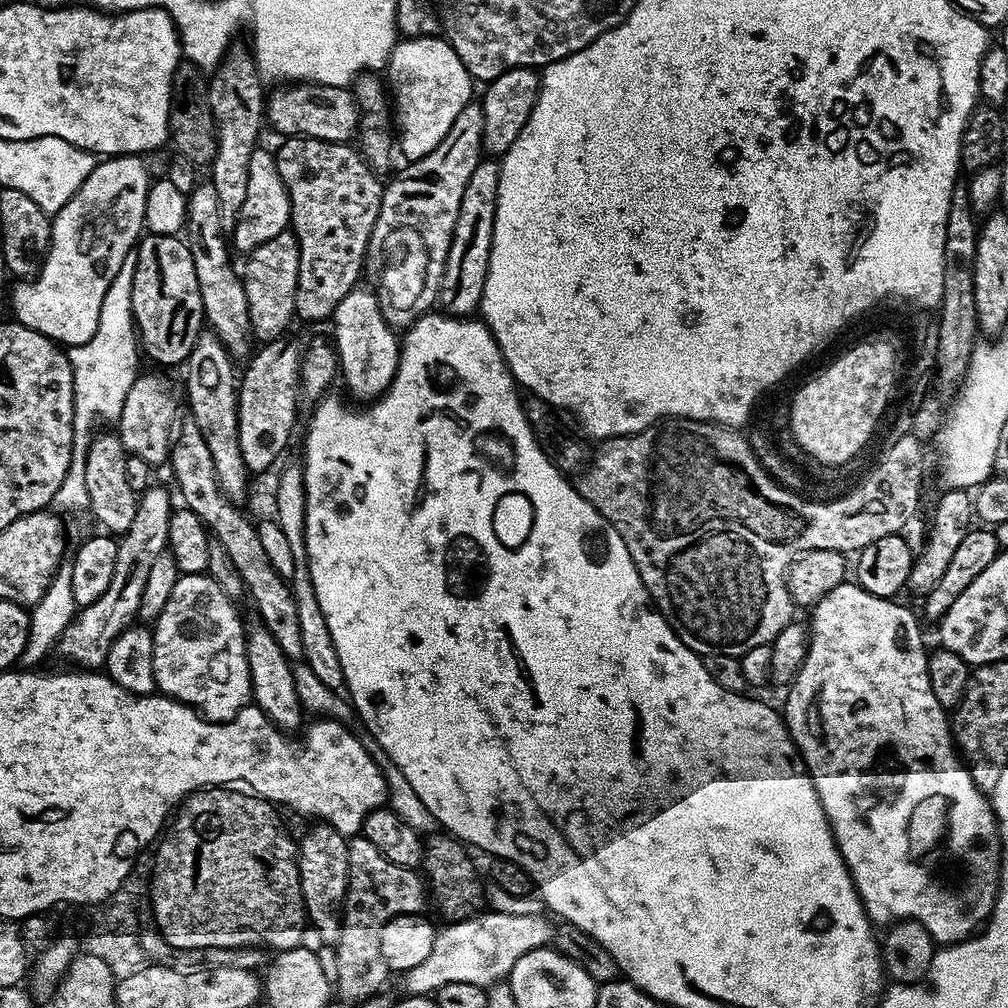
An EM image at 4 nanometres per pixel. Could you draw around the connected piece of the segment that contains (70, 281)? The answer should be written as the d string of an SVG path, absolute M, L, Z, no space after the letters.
M140 156L109 157L92 168L70 202L52 218L48 253L40 271L12 288L15 323L38 330L61 346L86 343L98 330L102 300L123 259L137 247L145 229L151 176Z

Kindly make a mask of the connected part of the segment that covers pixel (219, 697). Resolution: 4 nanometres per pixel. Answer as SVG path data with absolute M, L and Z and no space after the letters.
M181 574L170 594L170 602L154 622L151 629L154 642L154 678L156 687L165 696L189 704L205 720L223 722L233 720L252 700L252 683L248 665L246 624L236 617L237 605L222 590L210 586L204 574Z

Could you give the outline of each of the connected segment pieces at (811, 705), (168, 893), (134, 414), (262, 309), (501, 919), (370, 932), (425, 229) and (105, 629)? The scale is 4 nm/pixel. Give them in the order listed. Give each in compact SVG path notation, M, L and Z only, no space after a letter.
M845 582L834 586L834 590L827 592L817 604L811 605L812 632L810 628L806 636L804 661L795 682L787 689L788 701L782 707L782 715L788 725L788 733L796 743L796 751L800 753L808 776L814 782L814 790L818 790L822 810L830 822L836 845L850 870L856 893L864 903L869 920L876 926L916 920L926 926L937 945L956 944L973 935L991 916L992 907L996 905L996 895L1000 892L1000 826L996 822L991 799L978 790L963 759L958 755L952 738L949 713L930 690L928 652L924 648L920 624L906 605L896 603L900 602L887 596L870 594L855 582Z
M217 786L193 792L179 805L178 811L171 817L159 841L161 844L156 852L156 861L152 864L152 901L150 901L152 919L166 943L175 948L263 948L277 953L301 947L300 939L306 927L306 915L300 885L300 871L296 865L297 845L284 833L284 828L276 817L277 809L269 801L262 800L259 796L244 790L232 791L236 790L228 786Z
M142 374L136 378L124 400L121 416L116 421L116 434L129 455L157 466L169 459L177 416L178 402L167 382L158 376Z
M290 230L278 233L270 242L262 242L253 252L247 253L242 268L242 279L246 290L246 302L250 314L250 326L257 341L267 342L281 339L296 316L296 287L300 247L296 235Z
M493 910L476 913L441 927L435 936L434 949L419 966L403 975L404 992L412 996L431 995L450 982L467 982L489 988L507 979L515 962L530 950L547 947L555 939L555 925L543 913L518 916Z
M357 834L348 840L348 889L346 890L346 898L344 899L344 915L342 916L341 933L338 937L338 942L334 945L336 952L336 972L334 968L334 992L337 997L341 996L344 1000L357 1000L363 1002L371 1000L373 996L381 991L380 987L384 984L384 979L390 976L386 962L382 958L382 926L390 918L398 918L399 916L419 916L425 910L424 907L429 907L430 893L426 887L425 881L422 879L421 873L415 868L403 868L402 866L394 866L394 862L386 862L386 858L382 858L382 854L378 850L378 846L374 846L374 842L370 842L362 834Z
M469 102L454 118L446 138L426 158L411 161L397 180L387 181L380 213L368 239L367 267L380 268L379 301L386 322L394 330L407 330L415 320L431 313L440 294L452 235L459 220L459 203L466 182L484 152L482 106Z
M149 486L139 493L134 522L118 540L114 578L110 578L110 586L106 586L106 594L102 594L98 602L80 608L78 618L72 621L59 638L58 652L72 663L69 665L80 670L103 669L110 654L110 646L114 646L117 638L133 623L134 617L139 613L142 589L146 587L150 569L157 560L158 554L162 554L168 547L168 530L174 511L173 493L169 492L164 488Z

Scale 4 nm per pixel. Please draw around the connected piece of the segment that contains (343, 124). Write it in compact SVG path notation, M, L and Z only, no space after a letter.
M288 82L266 100L266 120L281 132L281 137L309 136L335 144L351 141L360 122L360 109L348 88L335 88L315 82Z

